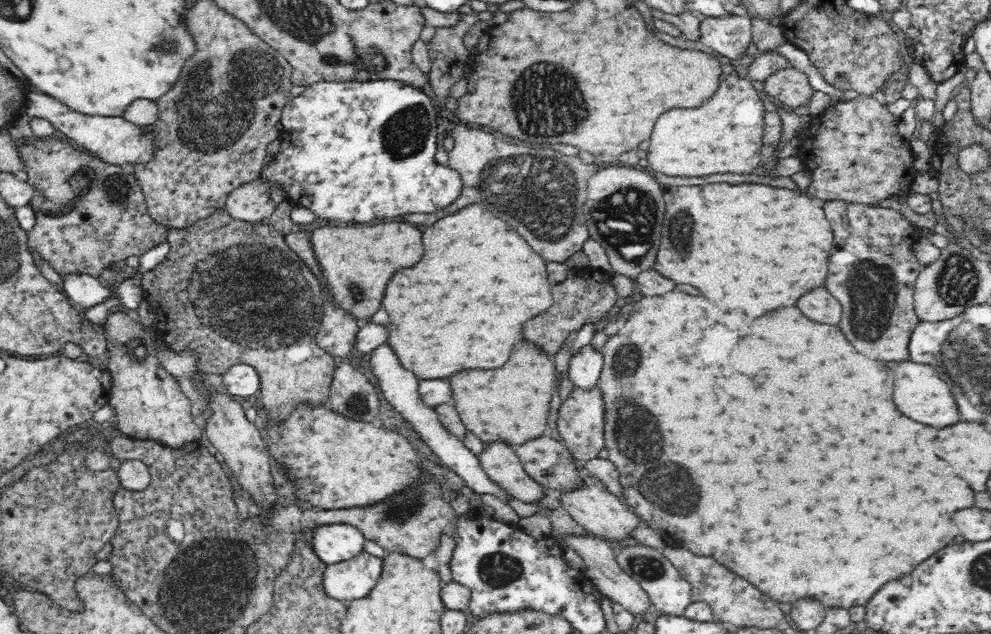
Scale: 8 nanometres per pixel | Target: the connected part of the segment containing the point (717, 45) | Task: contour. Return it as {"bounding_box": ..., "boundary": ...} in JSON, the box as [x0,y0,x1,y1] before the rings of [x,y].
{"bounding_box":[700,13,753,59],"boundary":[[[734,13],[721,17],[700,16],[700,43],[710,46],[717,54],[730,59],[746,56],[745,50],[753,42],[751,16],[739,16]]]}

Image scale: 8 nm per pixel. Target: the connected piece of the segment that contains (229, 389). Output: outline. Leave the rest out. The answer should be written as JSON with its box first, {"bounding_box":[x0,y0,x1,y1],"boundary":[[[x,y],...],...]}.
{"bounding_box":[223,364,261,401],"boundary":[[[235,364],[223,373],[225,392],[230,396],[243,396],[250,401],[254,394],[261,390],[258,371],[249,364]]]}

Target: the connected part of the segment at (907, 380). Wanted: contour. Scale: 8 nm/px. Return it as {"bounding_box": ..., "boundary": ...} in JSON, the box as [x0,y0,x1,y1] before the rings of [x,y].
{"bounding_box":[894,362,960,428],"boundary":[[[902,362],[894,368],[894,402],[902,412],[906,412],[906,416],[912,416],[912,420],[928,426],[944,428],[960,422],[958,408],[948,390],[948,384],[928,364]]]}

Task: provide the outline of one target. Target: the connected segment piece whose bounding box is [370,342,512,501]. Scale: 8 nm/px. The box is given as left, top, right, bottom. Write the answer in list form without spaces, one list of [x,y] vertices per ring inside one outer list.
[[[388,342],[378,345],[370,354],[370,368],[378,379],[378,386],[380,386],[380,392],[382,396],[392,405],[392,408],[404,418],[407,424],[410,424],[412,428],[420,434],[423,442],[432,449],[434,455],[440,457],[442,463],[446,465],[453,472],[456,472],[464,481],[465,485],[472,488],[473,492],[481,495],[492,495],[501,501],[510,500],[512,495],[506,493],[500,485],[495,484],[484,472],[481,463],[479,462],[479,456],[474,452],[471,452],[460,438],[456,435],[446,431],[446,427],[440,423],[440,419],[436,414],[435,409],[428,407],[420,393],[418,393],[418,386],[420,379],[414,374],[414,372],[404,368],[398,356],[394,354],[393,350],[390,350],[391,346],[388,346]]]

